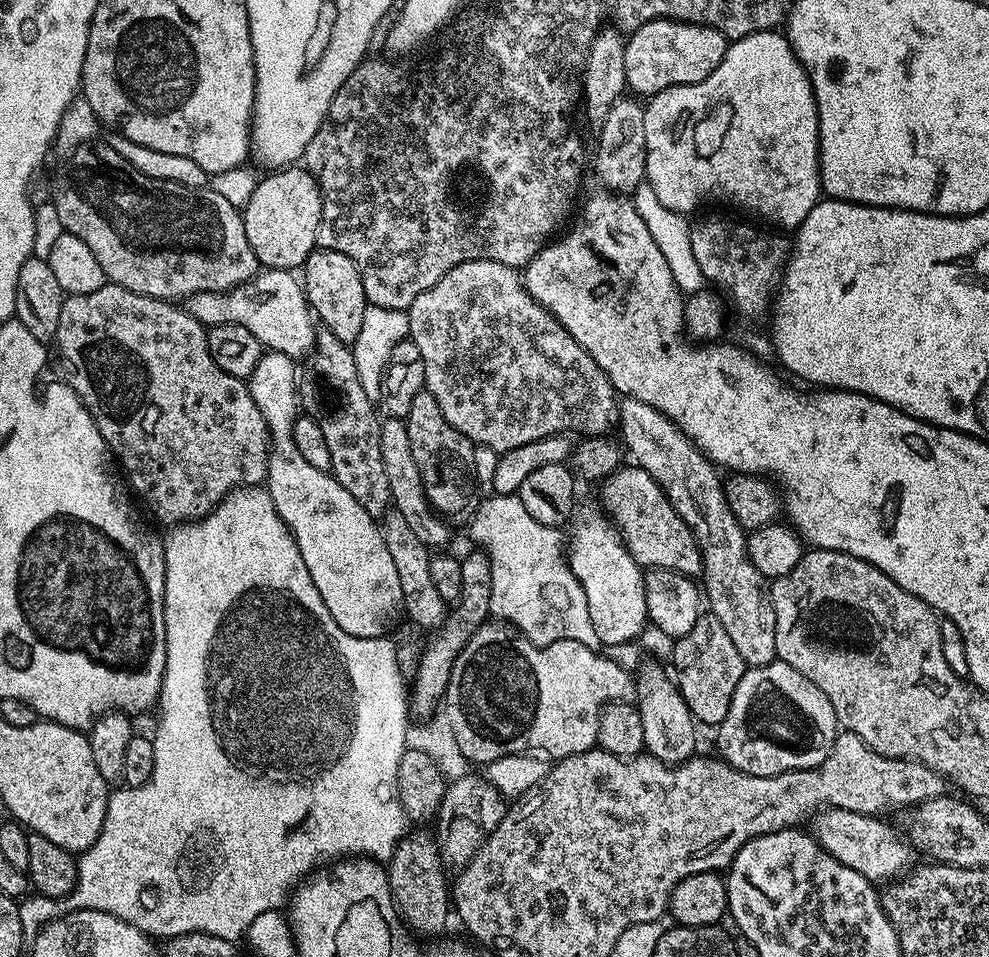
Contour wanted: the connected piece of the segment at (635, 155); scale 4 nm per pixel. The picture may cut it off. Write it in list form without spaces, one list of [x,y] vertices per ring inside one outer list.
[[[624,94],[610,106],[610,114],[599,121],[600,141],[597,142],[596,174],[603,187],[613,194],[631,194],[646,177],[646,126],[644,125],[645,105],[639,99]]]

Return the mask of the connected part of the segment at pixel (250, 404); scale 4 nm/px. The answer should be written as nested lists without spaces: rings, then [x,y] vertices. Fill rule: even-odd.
[[[105,282],[101,288],[90,294],[65,295],[62,302],[62,314],[58,318],[58,330],[54,341],[54,356],[60,359],[60,372],[63,383],[76,392],[76,397],[86,406],[88,413],[94,418],[102,438],[108,444],[108,450],[118,461],[119,467],[124,467],[123,475],[128,475],[127,483],[131,491],[136,492],[148,503],[148,508],[167,526],[187,524],[193,520],[202,520],[212,513],[217,504],[221,504],[224,497],[235,492],[238,488],[260,486],[268,478],[268,454],[270,441],[266,418],[262,418],[262,410],[254,402],[247,383],[237,376],[226,374],[218,362],[210,356],[208,334],[205,325],[195,320],[183,307],[166,300],[155,300],[142,294],[134,294],[134,290],[126,290],[122,286]]]

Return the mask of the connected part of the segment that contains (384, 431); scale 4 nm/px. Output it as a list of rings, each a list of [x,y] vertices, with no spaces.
[[[388,416],[380,422],[380,445],[382,446],[382,466],[386,466],[386,482],[390,482],[392,508],[402,518],[406,518],[410,530],[430,550],[440,550],[448,540],[449,525],[436,515],[422,486],[422,474],[418,474],[418,462],[414,462],[414,450],[410,450],[408,425],[399,416]]]

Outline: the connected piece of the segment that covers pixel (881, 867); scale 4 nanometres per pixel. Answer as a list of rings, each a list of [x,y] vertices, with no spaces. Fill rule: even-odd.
[[[826,808],[815,817],[815,820],[816,825],[810,828],[811,835],[815,836],[831,856],[838,858],[842,866],[850,866],[850,870],[858,870],[862,878],[873,882],[881,882],[880,880],[892,882],[909,871],[908,859],[914,856],[913,849],[895,827],[892,829],[884,821],[887,819],[880,816],[854,814],[841,808]]]

